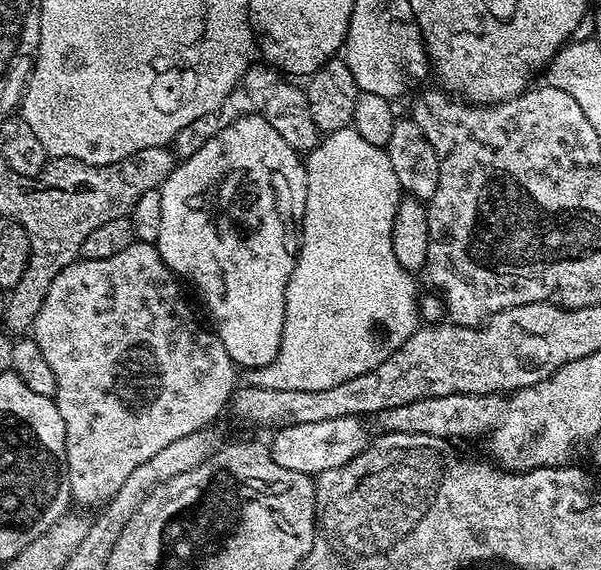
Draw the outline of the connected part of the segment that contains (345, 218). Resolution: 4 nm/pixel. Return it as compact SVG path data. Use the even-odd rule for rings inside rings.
M353 127L339 129L327 134L320 144L312 149L306 157L308 174L308 190L306 191L306 207L304 208L304 224L300 231L300 251L296 254L296 266L290 275L290 283L286 287L286 319L282 327L282 343L276 358L266 367L251 370L250 381L253 385L274 387L278 391L326 391L326 387L338 387L338 383L346 383L346 379L354 379L354 375L366 375L382 359L394 355L410 335L418 327L418 292L412 282L413 274L403 269L394 257L391 246L391 228L394 224L396 208L402 198L402 190L398 178L394 175L393 164L387 148L380 148L366 139Z

